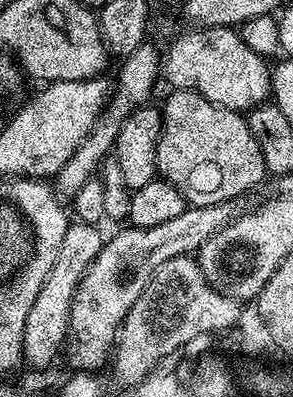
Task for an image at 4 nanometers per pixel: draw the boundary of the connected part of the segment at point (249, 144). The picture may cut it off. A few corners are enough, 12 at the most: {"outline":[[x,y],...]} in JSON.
{"outline":[[193,90],[162,105],[161,179],[188,206],[266,178],[241,111]]}

